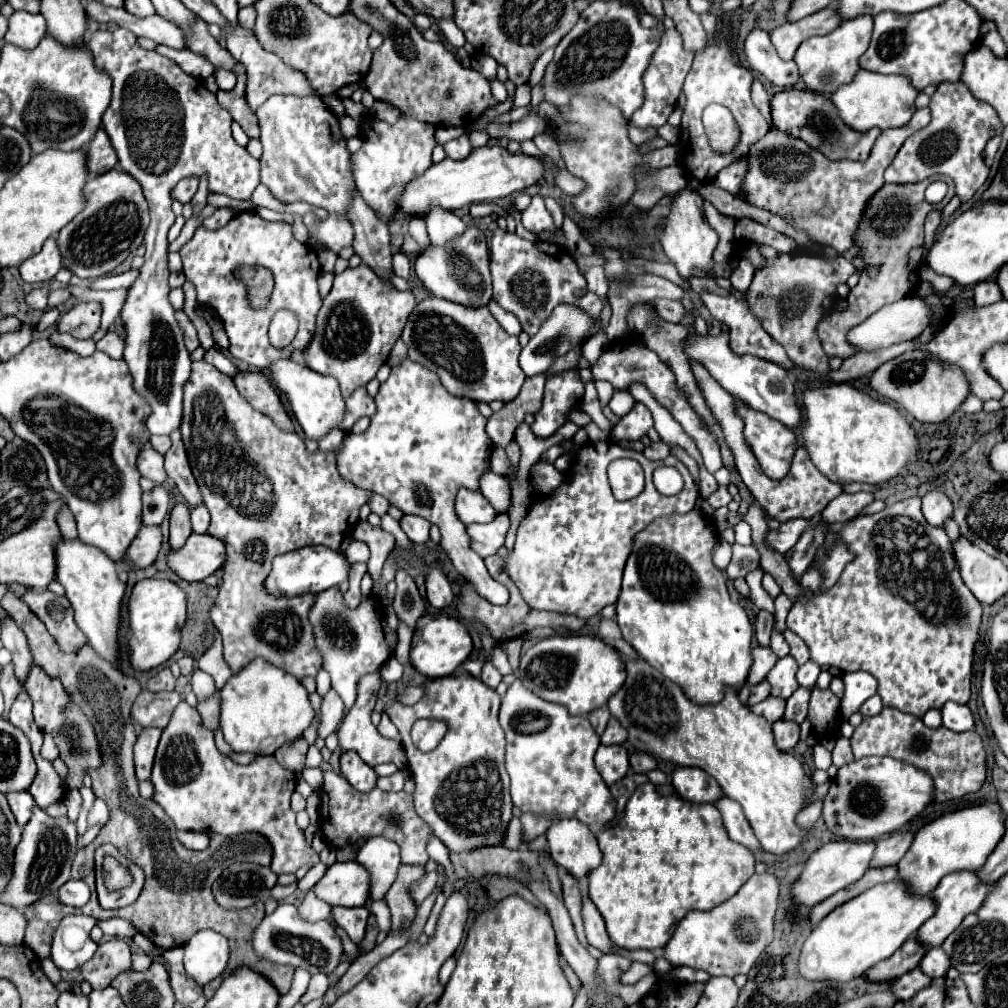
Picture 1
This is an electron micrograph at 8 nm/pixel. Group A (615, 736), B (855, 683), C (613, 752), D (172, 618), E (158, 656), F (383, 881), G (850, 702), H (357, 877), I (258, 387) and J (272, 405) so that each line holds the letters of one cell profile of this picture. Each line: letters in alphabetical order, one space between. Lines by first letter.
A
B G
C
D E
F
H
I J

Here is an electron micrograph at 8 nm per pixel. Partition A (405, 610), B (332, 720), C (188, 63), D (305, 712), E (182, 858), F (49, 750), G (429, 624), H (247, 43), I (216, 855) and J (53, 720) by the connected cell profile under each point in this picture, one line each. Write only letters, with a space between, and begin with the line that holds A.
A
B
C
D
E I
F
G
H
J

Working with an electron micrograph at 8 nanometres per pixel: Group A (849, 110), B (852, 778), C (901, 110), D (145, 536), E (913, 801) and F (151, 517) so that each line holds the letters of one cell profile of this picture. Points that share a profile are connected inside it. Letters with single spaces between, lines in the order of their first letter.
A C
B E
D
F

